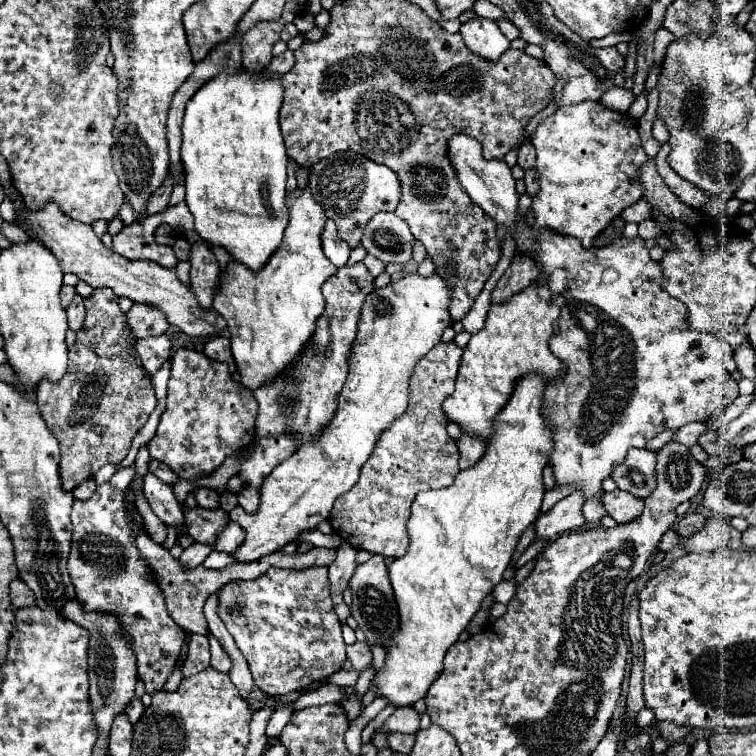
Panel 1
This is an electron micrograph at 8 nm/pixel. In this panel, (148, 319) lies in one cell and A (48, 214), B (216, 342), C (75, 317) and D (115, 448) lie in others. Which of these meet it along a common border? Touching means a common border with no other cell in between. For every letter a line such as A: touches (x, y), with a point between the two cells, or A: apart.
A: touches (157, 308)
B: apart
C: apart
D: touches (128, 325)

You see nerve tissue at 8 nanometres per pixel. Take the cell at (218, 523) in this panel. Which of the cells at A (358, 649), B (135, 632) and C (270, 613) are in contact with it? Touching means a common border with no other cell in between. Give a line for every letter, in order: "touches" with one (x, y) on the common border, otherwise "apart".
A: apart
B: apart
C: apart

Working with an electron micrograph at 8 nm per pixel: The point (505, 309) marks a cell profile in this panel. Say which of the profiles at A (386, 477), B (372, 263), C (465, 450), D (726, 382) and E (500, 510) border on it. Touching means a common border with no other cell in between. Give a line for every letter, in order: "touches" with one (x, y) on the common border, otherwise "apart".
A: touches (453, 387)
B: apart
C: touches (473, 435)
D: touches (552, 351)
E: touches (510, 396)

